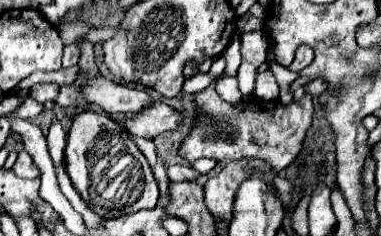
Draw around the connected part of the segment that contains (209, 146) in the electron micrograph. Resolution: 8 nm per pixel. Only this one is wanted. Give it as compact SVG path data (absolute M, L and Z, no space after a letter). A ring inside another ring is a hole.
M215 84L197 92L195 102L201 114L197 116L195 128L179 148L179 154L185 160L193 162L199 158L213 158L217 162L223 160L231 162L243 156L255 156L263 158L277 172L287 168L303 150L305 132L311 126L311 114L313 114L311 94L305 94L299 102L291 102L289 106L281 106L277 100L263 102L257 100L255 96L239 102L237 106L231 106L219 98L219 94L215 92ZM227 140L237 140L237 142L227 142Z

